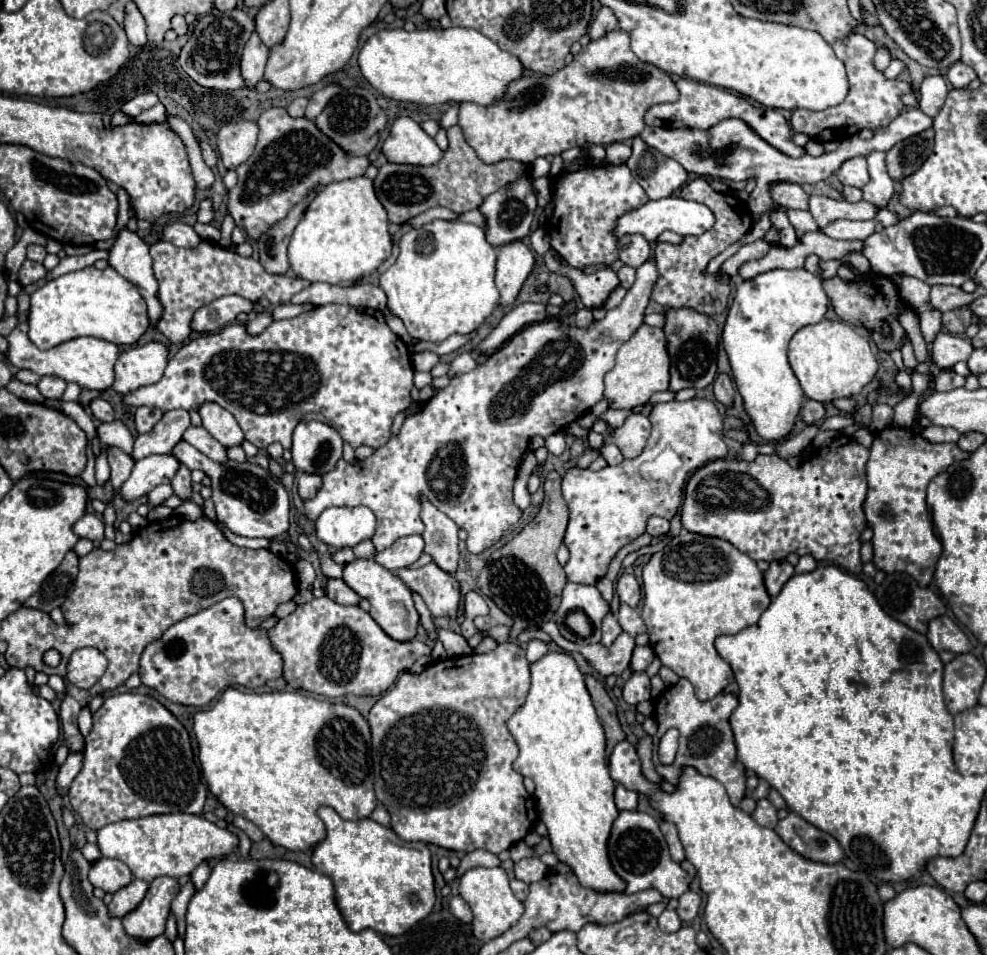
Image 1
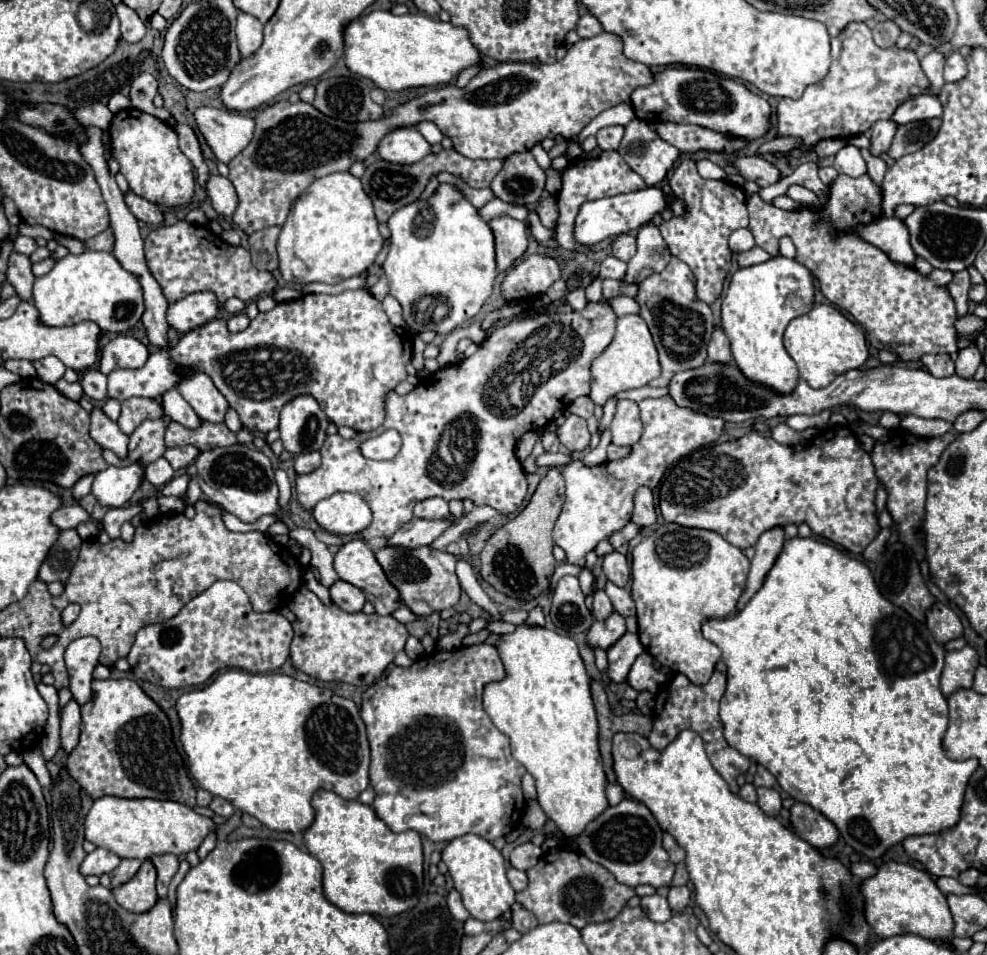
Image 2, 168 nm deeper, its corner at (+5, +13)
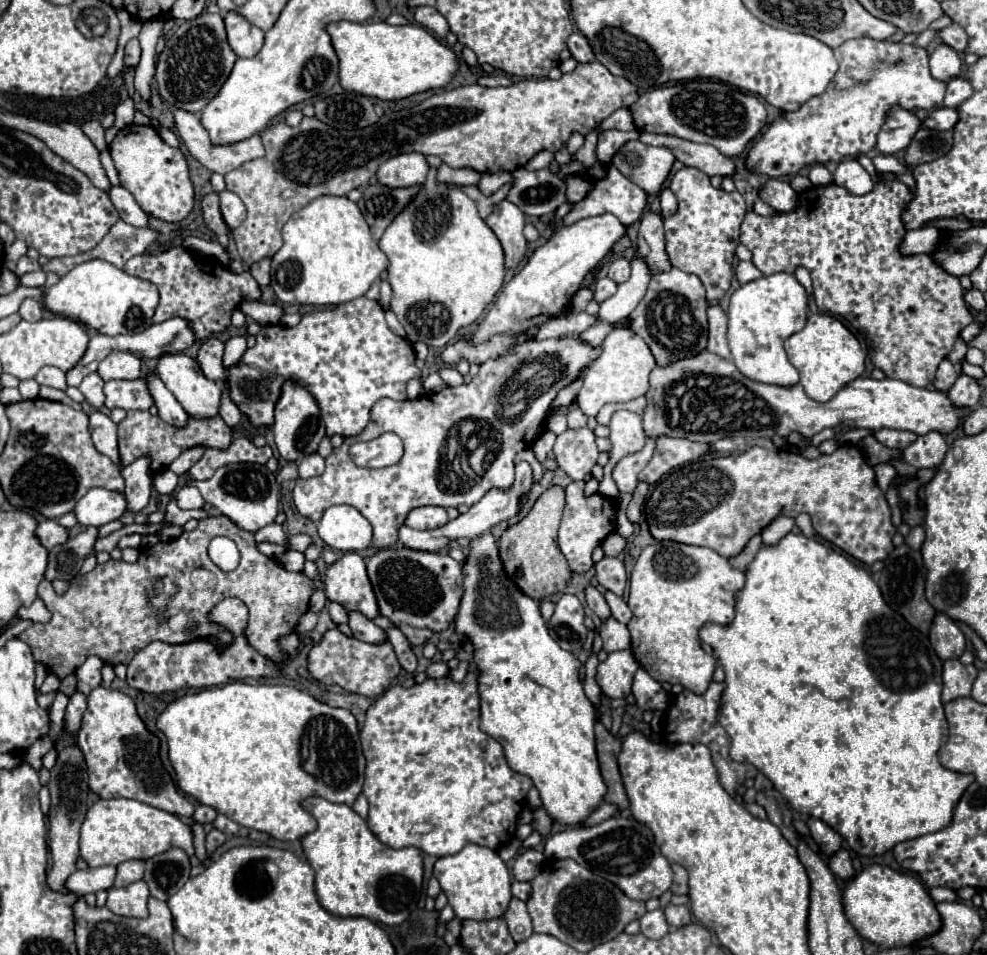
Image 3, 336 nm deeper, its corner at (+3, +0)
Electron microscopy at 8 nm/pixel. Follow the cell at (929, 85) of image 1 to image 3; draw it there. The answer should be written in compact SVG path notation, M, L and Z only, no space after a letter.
M945 44L937 46L937 50L929 58L929 68L931 68L933 78L937 78L941 82L949 82L953 76L957 76L961 72L961 64L963 62L961 62L959 54Z

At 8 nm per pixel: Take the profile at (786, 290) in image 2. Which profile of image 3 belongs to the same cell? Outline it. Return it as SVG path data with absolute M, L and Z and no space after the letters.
M785 272L763 276L735 290L727 312L729 316L727 340L737 370L755 382L765 382L773 386L799 384L799 372L789 364L783 340L805 326L807 306L809 294L793 274Z

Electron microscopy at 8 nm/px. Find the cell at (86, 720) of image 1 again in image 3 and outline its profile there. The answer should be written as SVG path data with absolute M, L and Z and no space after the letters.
M89 656L89 658L75 670L77 690L81 690L81 694L89 696L89 692L101 684L101 668L103 668L101 658Z

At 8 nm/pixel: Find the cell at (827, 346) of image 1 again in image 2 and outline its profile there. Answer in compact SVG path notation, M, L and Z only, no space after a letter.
M815 305L807 315L793 319L783 335L783 343L787 353L799 367L799 375L813 387L827 387L833 377L845 373L847 369L859 369L867 357L867 343L863 327L851 323L843 313L839 313L831 305Z

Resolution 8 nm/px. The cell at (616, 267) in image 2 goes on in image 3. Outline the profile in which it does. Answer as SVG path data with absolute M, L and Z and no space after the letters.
M601 278L601 280L597 280L597 284L595 284L595 300L597 300L597 302L603 302L605 298L613 296L615 290L617 290L617 284L615 284L611 278Z

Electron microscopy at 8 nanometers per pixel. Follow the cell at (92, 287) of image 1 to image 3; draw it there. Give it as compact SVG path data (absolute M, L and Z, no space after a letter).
M89 260L75 266L45 294L45 308L55 316L79 318L85 326L105 336L141 332L151 326L159 292L149 280L135 278L105 260Z

